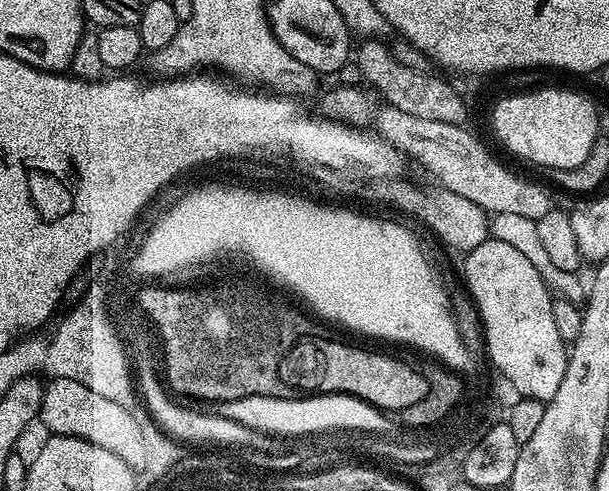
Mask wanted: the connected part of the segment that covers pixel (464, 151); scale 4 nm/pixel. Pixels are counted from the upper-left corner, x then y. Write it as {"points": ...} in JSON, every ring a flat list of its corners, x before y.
{"points":[[382,105,372,116,372,127,387,143,402,152,407,160,415,159,424,170,431,171,445,190,468,197,468,201,480,205,480,209,491,216,517,213,520,217,537,220,552,209,550,195,540,184,521,179,516,172,509,171,472,132,465,131,465,126,444,121,424,121,424,117,412,117,412,113]]}

